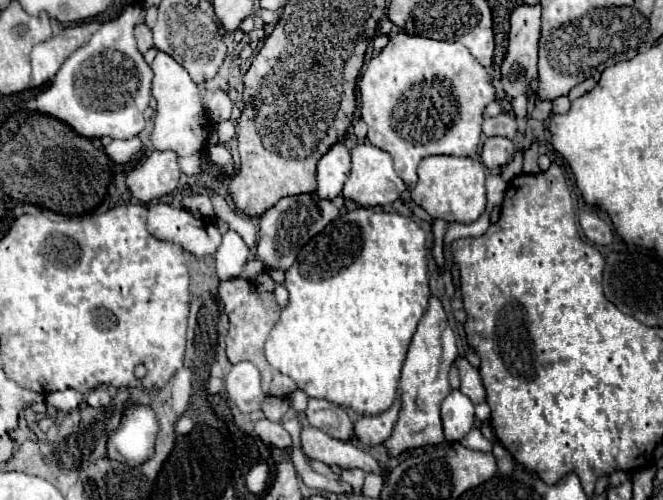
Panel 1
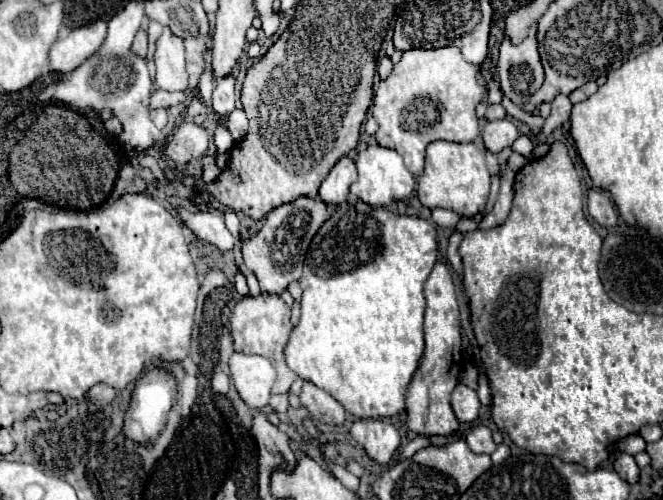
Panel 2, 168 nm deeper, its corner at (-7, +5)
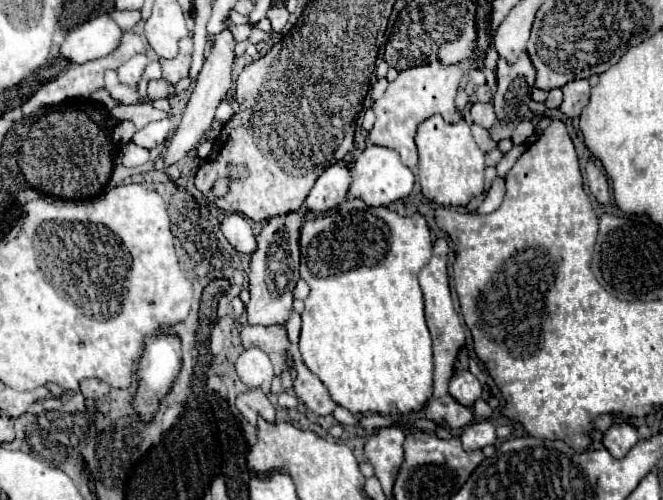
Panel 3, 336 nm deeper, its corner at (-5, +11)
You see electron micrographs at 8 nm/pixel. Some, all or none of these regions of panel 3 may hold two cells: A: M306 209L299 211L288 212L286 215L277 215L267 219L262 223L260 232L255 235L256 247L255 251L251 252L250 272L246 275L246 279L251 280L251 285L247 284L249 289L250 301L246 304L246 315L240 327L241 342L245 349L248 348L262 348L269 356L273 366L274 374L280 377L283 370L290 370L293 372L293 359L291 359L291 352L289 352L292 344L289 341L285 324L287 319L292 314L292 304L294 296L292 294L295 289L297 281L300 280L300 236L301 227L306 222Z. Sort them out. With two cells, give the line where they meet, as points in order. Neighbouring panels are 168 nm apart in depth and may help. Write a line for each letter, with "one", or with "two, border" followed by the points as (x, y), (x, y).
A: two, border (244, 320), (261, 325), (284, 324)

